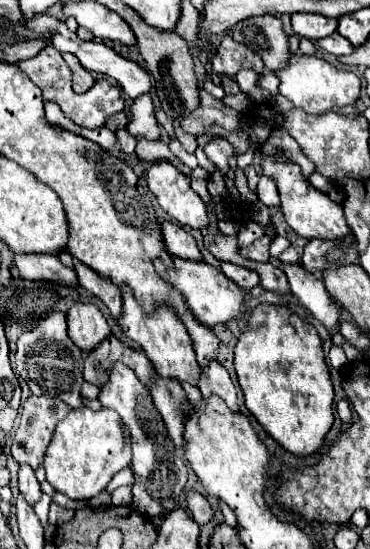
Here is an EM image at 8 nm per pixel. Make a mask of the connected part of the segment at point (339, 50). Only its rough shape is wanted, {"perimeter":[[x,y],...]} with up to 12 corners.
{"perimeter":[[338,32],[320,38],[318,46],[338,58],[354,52]]}

